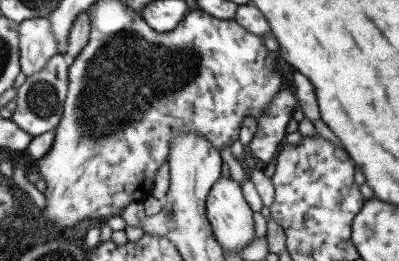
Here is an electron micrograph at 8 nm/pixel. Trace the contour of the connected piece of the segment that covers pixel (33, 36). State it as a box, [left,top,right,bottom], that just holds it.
[17,17,59,77]

